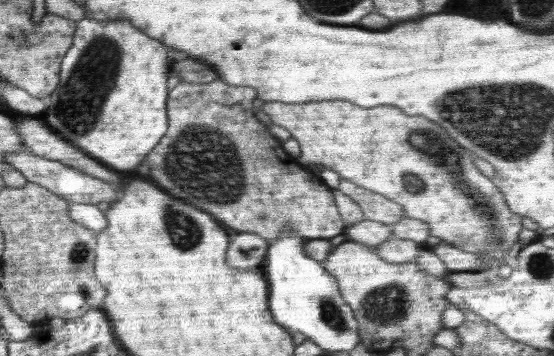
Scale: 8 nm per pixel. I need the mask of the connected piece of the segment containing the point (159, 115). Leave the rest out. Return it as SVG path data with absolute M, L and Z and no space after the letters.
M84 18L76 22L72 45L61 63L59 84L49 95L49 105L42 119L62 139L80 149L88 149L94 159L108 163L114 169L134 169L142 159L160 143L166 133L166 82L171 75L172 63L168 61L168 49L158 41L150 39L125 19L97 22Z

